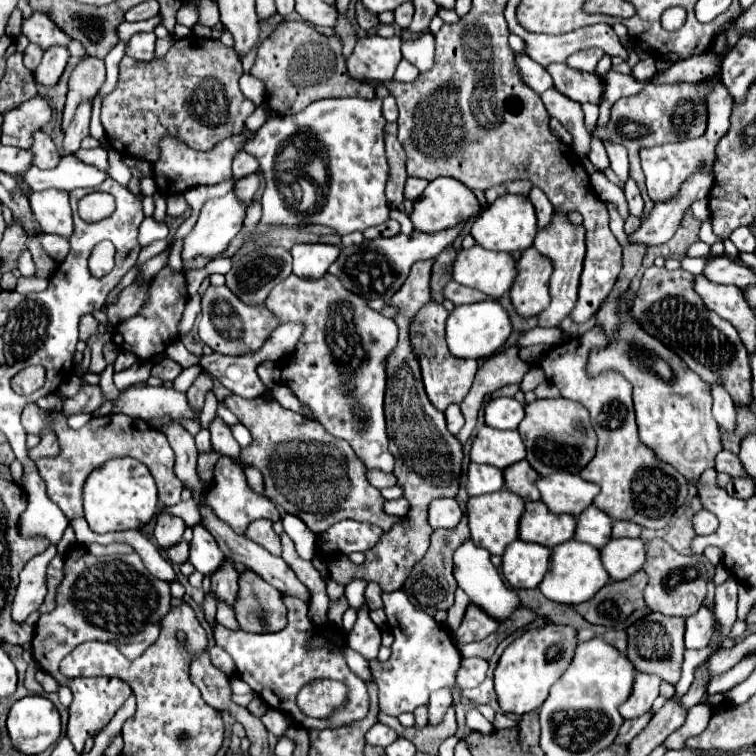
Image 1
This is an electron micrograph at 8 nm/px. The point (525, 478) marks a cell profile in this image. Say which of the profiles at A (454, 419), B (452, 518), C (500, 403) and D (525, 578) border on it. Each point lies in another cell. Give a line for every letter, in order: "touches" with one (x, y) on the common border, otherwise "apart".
A: apart
B: apart
C: apart
D: apart

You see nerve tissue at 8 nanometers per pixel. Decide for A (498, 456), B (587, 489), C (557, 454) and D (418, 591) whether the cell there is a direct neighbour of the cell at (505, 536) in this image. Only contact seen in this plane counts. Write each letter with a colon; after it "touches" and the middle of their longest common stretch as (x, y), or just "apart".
A: apart
B: apart
C: apart
D: touches (468, 526)

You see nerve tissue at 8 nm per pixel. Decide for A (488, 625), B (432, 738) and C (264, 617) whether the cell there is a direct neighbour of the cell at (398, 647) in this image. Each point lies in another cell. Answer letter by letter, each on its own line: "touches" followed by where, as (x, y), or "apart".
A: touches (454, 640)
B: touches (388, 714)
C: apart

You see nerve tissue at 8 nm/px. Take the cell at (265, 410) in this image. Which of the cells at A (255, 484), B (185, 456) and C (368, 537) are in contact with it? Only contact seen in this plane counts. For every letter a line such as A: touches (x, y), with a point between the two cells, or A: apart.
A: touches (261, 474)
B: apart
C: touches (353, 520)

